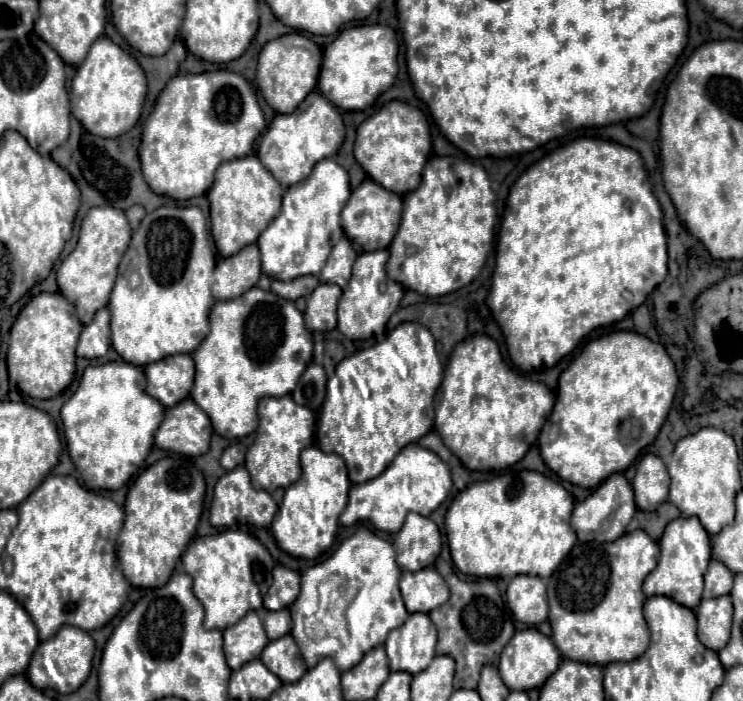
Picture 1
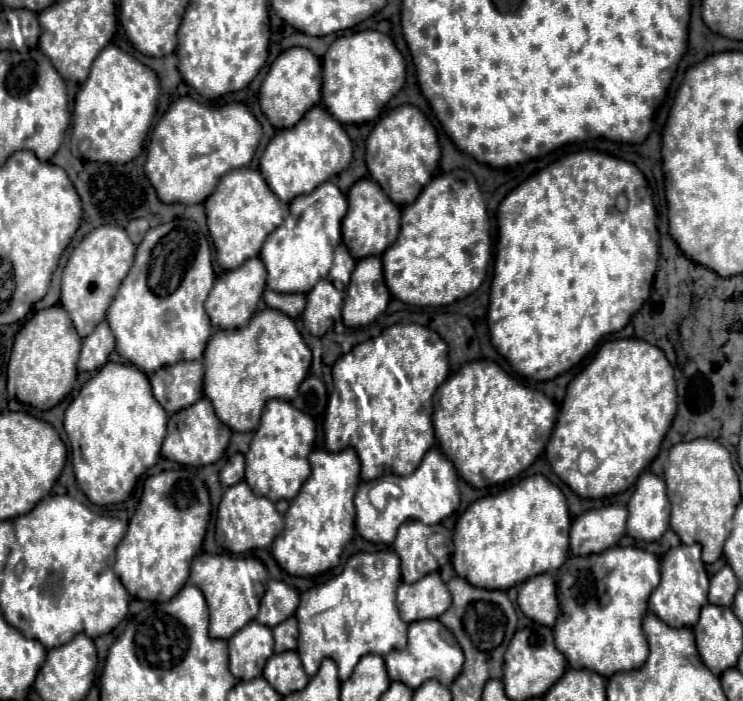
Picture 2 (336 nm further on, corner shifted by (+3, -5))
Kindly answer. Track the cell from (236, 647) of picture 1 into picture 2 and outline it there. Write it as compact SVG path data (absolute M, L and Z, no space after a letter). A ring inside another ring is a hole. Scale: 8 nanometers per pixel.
M252 620L250 624L246 624L240 632L236 632L228 640L228 648L230 648L230 672L238 680L252 680L254 676L262 676L262 670L264 670L266 660L274 654L272 630L266 628L264 624L258 624L256 620Z

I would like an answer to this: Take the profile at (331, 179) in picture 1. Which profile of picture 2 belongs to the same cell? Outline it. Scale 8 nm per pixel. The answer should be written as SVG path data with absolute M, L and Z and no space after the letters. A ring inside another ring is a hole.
M326 182L320 184L314 192L306 194L306 196L298 196L292 200L290 204L290 214L284 220L284 224L280 228L276 228L264 242L260 258L268 270L268 280L266 286L274 292L302 292L308 294L310 288L314 288L314 284L322 278L328 276L328 270L332 266L332 254L334 248L340 244L340 222L342 216L346 214L346 196L338 190L338 186L334 182Z

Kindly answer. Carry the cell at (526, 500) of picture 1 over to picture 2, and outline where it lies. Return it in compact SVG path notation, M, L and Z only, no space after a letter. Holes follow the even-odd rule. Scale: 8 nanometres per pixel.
M534 474L496 496L470 504L454 528L452 564L458 576L478 588L508 590L532 576L558 570L568 554L570 512L558 486Z

